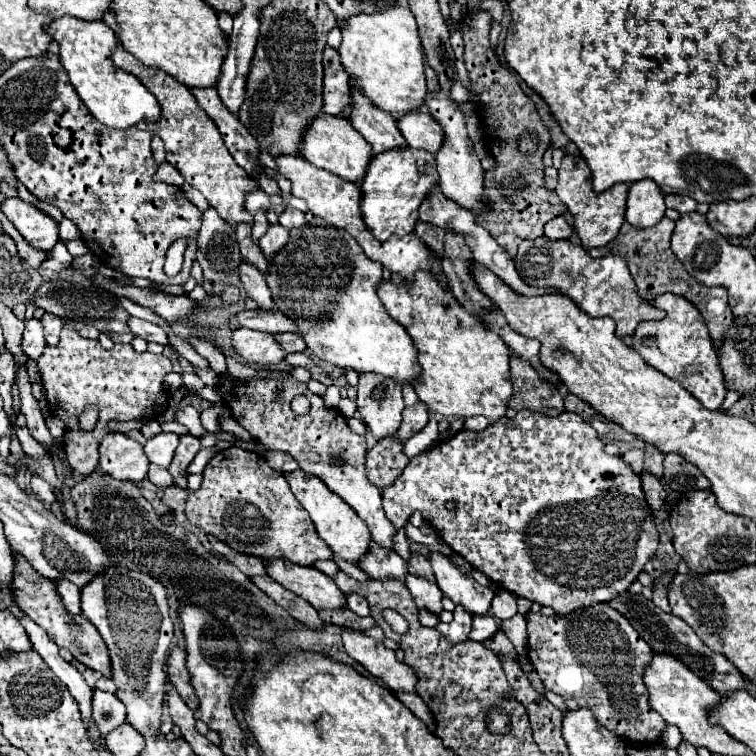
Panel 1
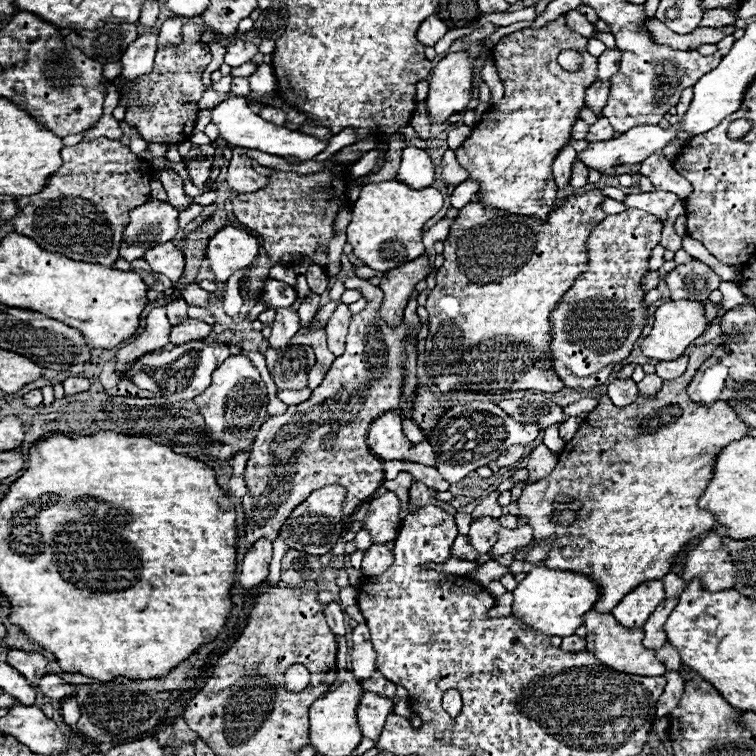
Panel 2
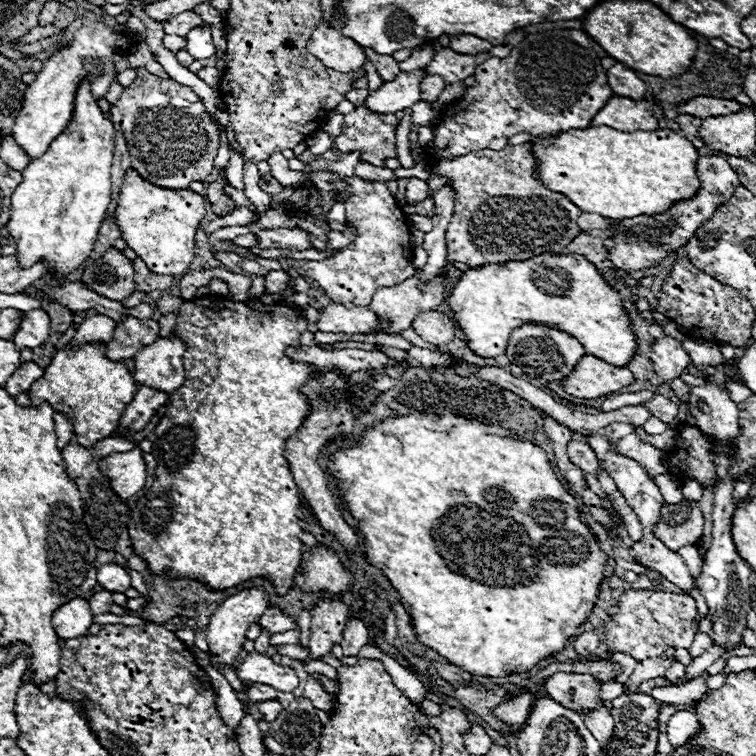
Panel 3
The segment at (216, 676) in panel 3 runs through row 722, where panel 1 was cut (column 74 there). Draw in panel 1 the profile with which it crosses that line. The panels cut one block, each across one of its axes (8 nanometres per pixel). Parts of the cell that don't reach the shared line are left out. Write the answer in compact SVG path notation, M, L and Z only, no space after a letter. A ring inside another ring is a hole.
M64 218L60 222L60 238L62 240L76 240L76 238L80 238L80 230L76 228L74 222L70 222L70 220Z

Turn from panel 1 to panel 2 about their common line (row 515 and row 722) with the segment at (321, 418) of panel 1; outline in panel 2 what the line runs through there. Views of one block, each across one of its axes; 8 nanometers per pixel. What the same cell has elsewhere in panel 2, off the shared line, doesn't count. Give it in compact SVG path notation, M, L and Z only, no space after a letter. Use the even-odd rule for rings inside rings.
M364 692L360 698L360 704L356 708L362 738L378 740L378 736L384 728L386 716L392 712L392 708L394 708L394 700L386 700L382 696L374 696L372 692Z

